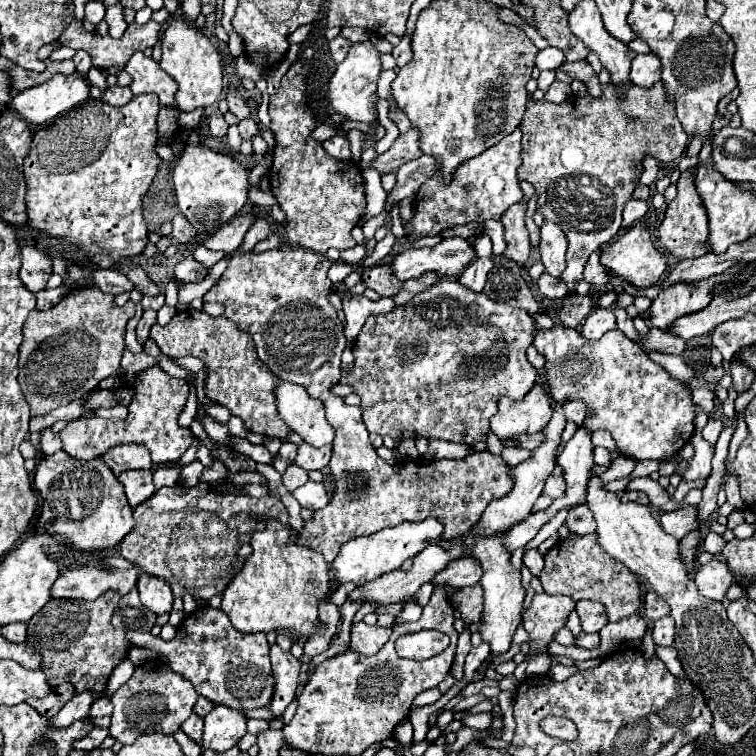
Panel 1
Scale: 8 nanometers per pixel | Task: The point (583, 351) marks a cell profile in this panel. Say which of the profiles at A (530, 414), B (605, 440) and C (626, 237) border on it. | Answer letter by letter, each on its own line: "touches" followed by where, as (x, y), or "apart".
A: touches (547, 387)
B: touches (610, 435)
C: apart

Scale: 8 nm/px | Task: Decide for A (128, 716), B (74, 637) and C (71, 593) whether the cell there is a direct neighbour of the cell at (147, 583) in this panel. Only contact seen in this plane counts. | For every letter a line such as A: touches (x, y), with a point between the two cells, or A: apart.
A: apart
B: apart
C: touches (136, 579)

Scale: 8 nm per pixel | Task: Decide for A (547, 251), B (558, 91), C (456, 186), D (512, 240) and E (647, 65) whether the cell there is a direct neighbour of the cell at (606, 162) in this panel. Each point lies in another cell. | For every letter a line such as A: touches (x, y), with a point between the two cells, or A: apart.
A: touches (565, 240)
B: touches (557, 103)
C: touches (520, 154)
D: touches (530, 183)
E: touches (644, 87)

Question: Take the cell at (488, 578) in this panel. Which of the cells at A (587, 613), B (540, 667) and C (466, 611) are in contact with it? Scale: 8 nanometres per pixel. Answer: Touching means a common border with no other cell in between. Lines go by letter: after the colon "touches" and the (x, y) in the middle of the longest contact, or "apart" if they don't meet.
A: apart
B: apart
C: touches (483, 600)

